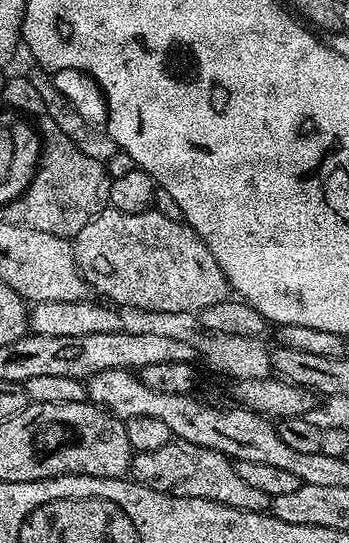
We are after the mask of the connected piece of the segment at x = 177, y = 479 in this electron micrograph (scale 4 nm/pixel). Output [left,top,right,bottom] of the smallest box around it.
[130,439,272,513]

